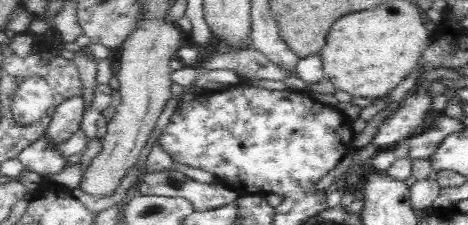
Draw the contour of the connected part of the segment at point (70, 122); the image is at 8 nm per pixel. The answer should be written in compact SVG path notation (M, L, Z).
M75 97L64 100L55 110L51 122L41 139L45 139L49 145L57 147L65 140L71 138L80 128L83 118L83 100Z

